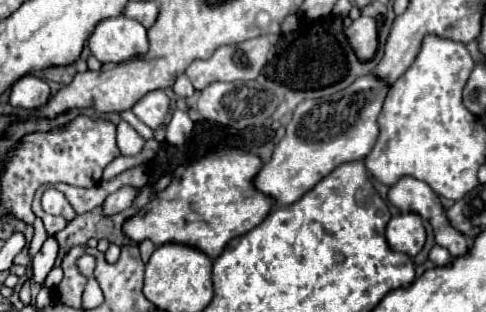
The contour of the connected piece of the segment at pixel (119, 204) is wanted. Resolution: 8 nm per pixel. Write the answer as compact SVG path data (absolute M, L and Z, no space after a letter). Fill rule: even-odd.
M122 187L116 193L108 195L106 201L102 203L102 215L114 215L124 211L126 207L130 207L130 203L134 201L134 197L138 195L138 191L134 191L132 187Z

